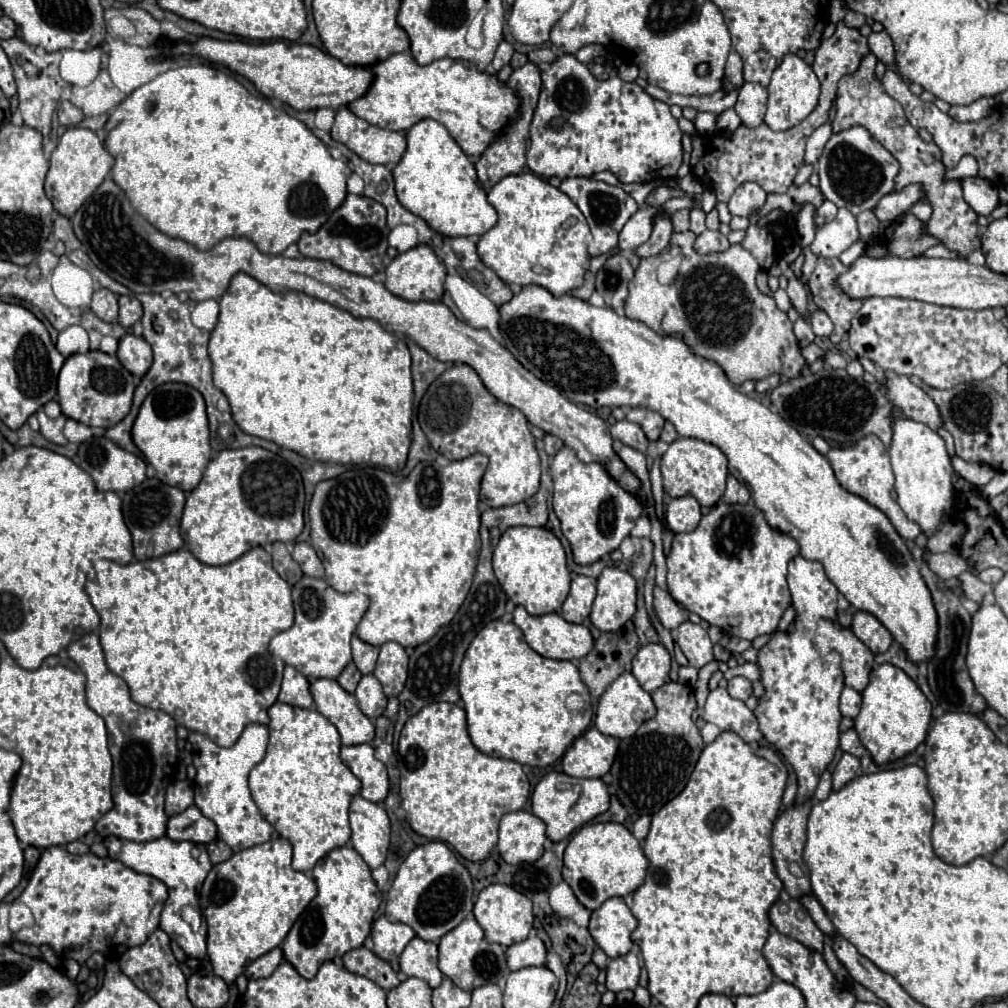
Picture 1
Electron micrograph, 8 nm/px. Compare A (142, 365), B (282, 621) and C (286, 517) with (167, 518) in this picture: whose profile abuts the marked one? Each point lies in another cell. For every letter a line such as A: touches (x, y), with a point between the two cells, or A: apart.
A: apart
B: touches (170, 552)
C: touches (180, 521)

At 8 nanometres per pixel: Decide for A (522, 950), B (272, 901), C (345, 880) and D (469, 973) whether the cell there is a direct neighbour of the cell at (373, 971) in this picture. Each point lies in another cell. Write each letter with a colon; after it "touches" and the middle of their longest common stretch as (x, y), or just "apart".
A: apart
B: apart
C: touches (351, 950)
D: apart

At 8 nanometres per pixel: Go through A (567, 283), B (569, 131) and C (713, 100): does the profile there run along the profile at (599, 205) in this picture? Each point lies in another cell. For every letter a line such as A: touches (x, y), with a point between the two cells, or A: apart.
A: touches (584, 218)
B: touches (576, 176)
C: apart

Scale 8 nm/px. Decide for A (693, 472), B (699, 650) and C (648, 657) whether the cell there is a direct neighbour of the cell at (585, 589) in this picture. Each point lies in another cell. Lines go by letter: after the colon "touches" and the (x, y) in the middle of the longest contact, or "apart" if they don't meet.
A: apart
B: apart
C: apart

